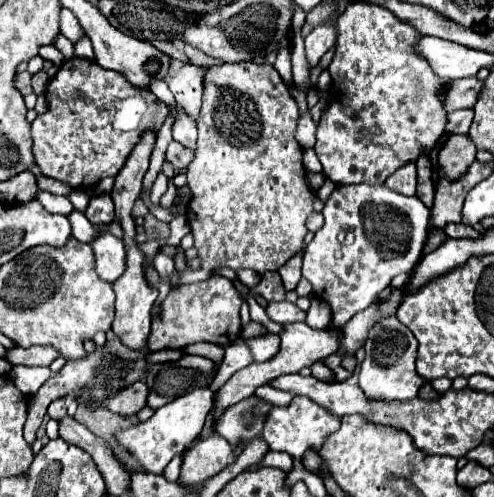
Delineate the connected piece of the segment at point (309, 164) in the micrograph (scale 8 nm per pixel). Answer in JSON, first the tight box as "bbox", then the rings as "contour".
{"bbox":[302,148,323,173],"contour":[[[313,148],[305,149],[303,151],[302,161],[307,172],[311,171],[313,173],[319,173],[323,170],[322,165]]]}

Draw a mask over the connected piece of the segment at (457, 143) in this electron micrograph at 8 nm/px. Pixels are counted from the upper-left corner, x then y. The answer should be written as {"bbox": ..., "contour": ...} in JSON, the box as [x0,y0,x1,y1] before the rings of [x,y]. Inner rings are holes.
{"bbox":[437,135,477,181],"contour":[[[467,135],[449,137],[445,141],[441,153],[437,155],[439,169],[443,171],[443,175],[447,179],[457,181],[469,171],[471,163],[475,161],[475,153],[477,153],[477,147],[473,145],[473,141]]]}

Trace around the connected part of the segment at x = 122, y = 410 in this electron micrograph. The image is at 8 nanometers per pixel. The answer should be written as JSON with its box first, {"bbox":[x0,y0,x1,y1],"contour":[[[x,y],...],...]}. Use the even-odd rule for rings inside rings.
{"bbox":[105,381,147,415],"contour":[[[135,381],[133,385],[119,389],[119,393],[105,399],[105,407],[119,415],[135,415],[147,403],[147,385],[143,381]]]}

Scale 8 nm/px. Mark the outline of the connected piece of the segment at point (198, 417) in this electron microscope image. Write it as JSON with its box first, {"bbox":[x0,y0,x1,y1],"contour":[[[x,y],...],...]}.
{"bbox":[115,389,213,475],"contour":[[[195,389],[187,395],[173,399],[171,403],[163,405],[161,409],[157,409],[151,419],[147,419],[143,423],[135,423],[129,429],[117,431],[115,441],[119,443],[119,447],[129,451],[147,473],[163,475],[169,461],[175,455],[183,453],[183,449],[187,449],[195,441],[195,437],[201,433],[211,405],[213,405],[213,391],[211,389]]]}

